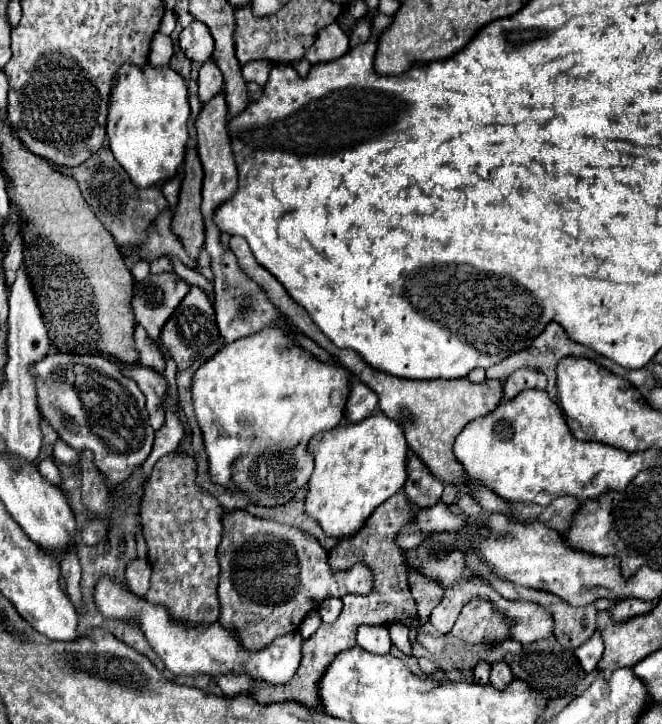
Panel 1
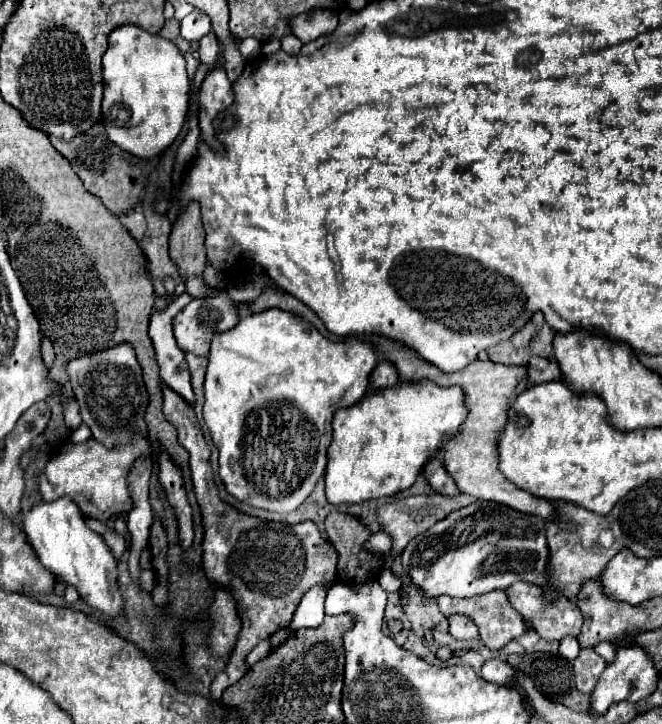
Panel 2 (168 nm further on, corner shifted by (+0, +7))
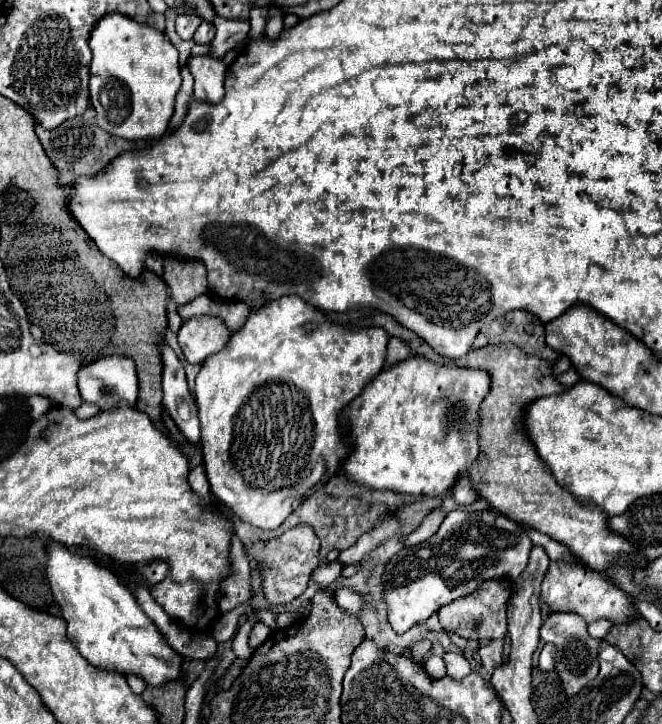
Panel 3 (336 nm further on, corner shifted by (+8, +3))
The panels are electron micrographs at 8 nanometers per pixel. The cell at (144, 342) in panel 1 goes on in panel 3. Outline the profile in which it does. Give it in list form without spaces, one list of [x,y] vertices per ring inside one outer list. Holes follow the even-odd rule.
[[[160,341],[160,353],[164,361],[164,379],[162,379],[164,411],[174,419],[176,427],[188,441],[198,443],[200,441],[198,409],[192,393],[188,391],[184,367],[166,341]]]

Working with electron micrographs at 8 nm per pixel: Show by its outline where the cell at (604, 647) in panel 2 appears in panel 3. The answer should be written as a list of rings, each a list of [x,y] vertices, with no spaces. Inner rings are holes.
[[[600,619],[600,621],[592,621],[592,625],[588,625],[588,633],[592,635],[592,637],[604,637],[608,631],[610,631],[610,627],[612,627],[614,623],[612,621],[608,621],[608,619]]]

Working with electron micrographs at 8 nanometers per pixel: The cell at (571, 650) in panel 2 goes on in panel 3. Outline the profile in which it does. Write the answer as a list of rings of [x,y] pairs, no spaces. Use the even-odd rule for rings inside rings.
[[[544,645],[544,649],[542,649],[542,653],[540,653],[540,663],[538,663],[538,667],[542,669],[542,671],[548,671],[548,669],[554,669],[554,655],[552,655],[552,647],[550,645]]]

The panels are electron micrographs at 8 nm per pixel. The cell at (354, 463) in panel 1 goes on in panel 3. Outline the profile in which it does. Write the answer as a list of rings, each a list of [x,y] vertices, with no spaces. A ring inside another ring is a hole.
[[[410,355],[404,361],[398,361],[396,365],[388,365],[384,367],[384,371],[374,377],[366,387],[364,393],[360,393],[358,399],[354,399],[350,403],[350,407],[344,411],[344,425],[348,429],[350,435],[350,445],[354,447],[350,457],[344,461],[342,469],[348,475],[350,481],[360,483],[360,485],[368,485],[374,489],[390,489],[396,493],[408,493],[408,495],[430,495],[430,497],[442,497],[446,493],[452,491],[452,487],[456,485],[458,477],[462,473],[468,471],[468,465],[472,465],[472,461],[476,461],[476,457],[480,455],[480,443],[478,443],[478,427],[480,427],[480,405],[484,401],[484,397],[488,395],[488,385],[490,385],[490,377],[484,373],[484,369],[464,369],[464,367],[456,367],[456,365],[440,365],[434,361],[428,361],[426,357],[414,357]]]

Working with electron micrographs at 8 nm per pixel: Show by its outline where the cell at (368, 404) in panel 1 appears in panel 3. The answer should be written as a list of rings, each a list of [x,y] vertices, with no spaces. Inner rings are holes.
[[[392,337],[390,343],[388,343],[388,359],[386,359],[386,363],[388,363],[388,365],[398,363],[398,361],[406,359],[408,355],[412,355],[412,353],[410,353],[408,345],[404,345],[404,339],[400,339],[400,337],[398,337],[398,339]]]

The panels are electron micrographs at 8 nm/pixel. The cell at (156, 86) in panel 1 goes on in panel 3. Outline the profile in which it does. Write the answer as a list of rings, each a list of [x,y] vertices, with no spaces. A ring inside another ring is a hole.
[[[122,13],[104,15],[90,31],[88,47],[92,51],[88,89],[90,101],[98,113],[98,125],[122,139],[160,139],[170,125],[170,117],[174,115],[174,101],[182,83],[178,49],[158,29],[146,23],[138,23]]]

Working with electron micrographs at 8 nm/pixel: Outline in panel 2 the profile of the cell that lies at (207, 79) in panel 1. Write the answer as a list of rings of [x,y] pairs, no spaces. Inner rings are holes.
[[[212,31],[200,39],[198,53],[200,53],[200,63],[212,65],[212,67],[218,63],[218,59],[220,59],[220,45],[218,45],[218,39],[216,39],[216,35]]]

